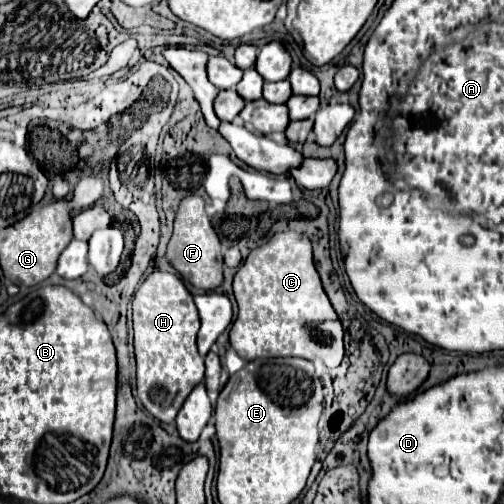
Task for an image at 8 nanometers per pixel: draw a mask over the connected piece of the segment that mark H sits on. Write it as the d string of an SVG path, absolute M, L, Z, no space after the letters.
M155 270L151 272L139 290L133 296L133 330L135 330L135 360L137 360L137 396L141 404L161 422L173 422L179 408L183 406L189 392L204 379L204 357L197 352L197 330L199 330L199 314L193 304L193 296L185 288L183 280L177 274Z

